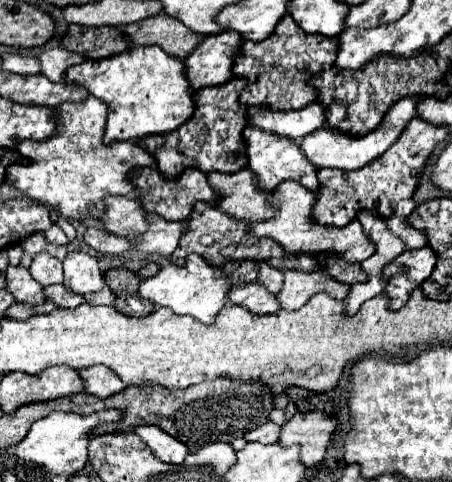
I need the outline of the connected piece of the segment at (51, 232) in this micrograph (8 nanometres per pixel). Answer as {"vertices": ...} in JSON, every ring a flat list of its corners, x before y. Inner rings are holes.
{"vertices":[[53,224,49,230,45,230,45,236,47,236,47,240,53,242,53,244,67,244,67,242,69,242,69,238,65,236,65,232,63,232,57,224]]}

